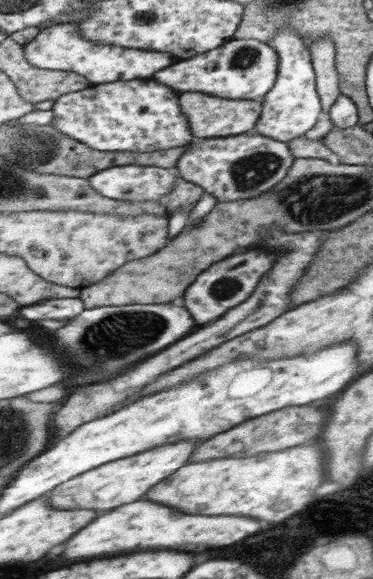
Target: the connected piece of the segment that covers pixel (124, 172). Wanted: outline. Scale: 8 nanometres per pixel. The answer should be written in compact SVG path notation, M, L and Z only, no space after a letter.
M131 164L105 169L93 175L90 182L107 198L139 203L166 196L174 188L176 179L167 168Z

